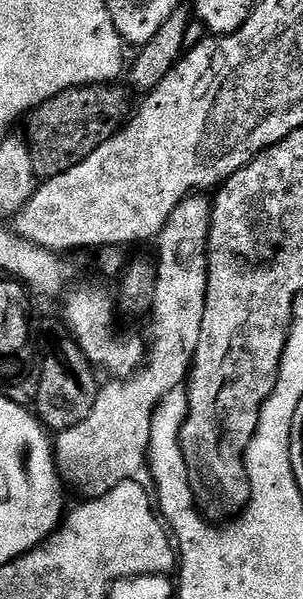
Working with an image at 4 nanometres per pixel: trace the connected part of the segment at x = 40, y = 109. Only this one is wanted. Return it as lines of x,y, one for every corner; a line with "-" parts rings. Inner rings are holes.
92,83
86,87
72,87
28,112
29,120
25,123
23,135
28,142
38,180
67,173
67,169
91,157
99,145
106,143
125,126
131,115
130,92
124,86
117,86
113,83

